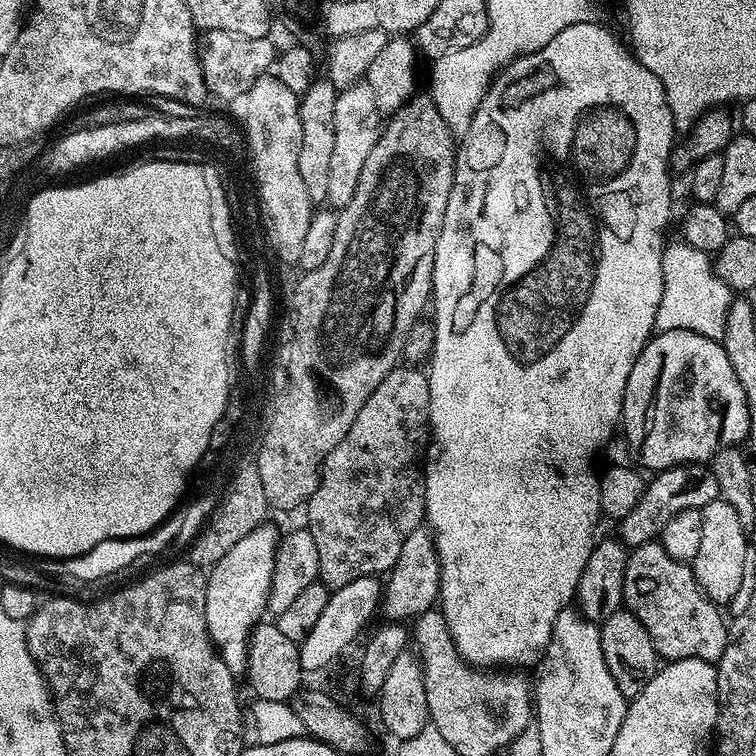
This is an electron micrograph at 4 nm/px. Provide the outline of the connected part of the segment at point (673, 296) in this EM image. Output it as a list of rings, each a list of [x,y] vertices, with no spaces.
[[[677,242],[669,243],[664,249],[662,258],[662,298],[656,314],[656,332],[666,330],[690,330],[694,334],[702,334],[711,340],[723,341],[724,331],[726,330],[726,314],[728,307],[732,305],[734,293],[731,288],[726,286],[716,277],[712,271],[713,257],[702,250],[694,250],[694,246]]]

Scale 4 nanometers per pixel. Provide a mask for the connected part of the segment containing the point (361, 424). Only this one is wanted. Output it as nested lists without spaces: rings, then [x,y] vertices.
[[[397,366],[390,370],[390,374],[386,374],[386,378],[382,378],[382,382],[378,382],[378,390],[374,390],[373,394],[370,394],[370,398],[362,406],[362,410],[355,416],[354,422],[351,424],[350,430],[347,431],[346,437],[330,452],[330,454],[324,459],[324,464],[320,470],[320,481],[318,486],[314,490],[314,494],[308,499],[306,505],[306,513],[308,512],[308,521],[306,521],[306,527],[309,534],[314,538],[314,546],[318,546],[318,566],[320,567],[320,580],[326,585],[329,590],[340,588],[345,585],[349,585],[350,582],[354,582],[356,578],[362,578],[363,576],[379,577],[381,574],[387,574],[391,572],[394,562],[398,562],[398,553],[402,551],[402,546],[406,543],[406,537],[409,536],[416,528],[421,527],[425,523],[426,517],[424,515],[424,507],[426,506],[426,486],[424,485],[424,466],[426,463],[426,445],[430,440],[430,414],[429,414],[429,398],[430,398],[430,386],[428,385],[428,373],[421,370],[419,367],[408,366],[412,368],[404,368],[405,366]]]

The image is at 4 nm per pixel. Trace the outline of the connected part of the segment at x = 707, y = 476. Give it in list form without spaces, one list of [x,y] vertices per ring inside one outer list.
[[[703,463],[677,464],[675,468],[665,468],[653,476],[656,477],[647,481],[638,506],[634,506],[634,510],[630,510],[630,514],[626,514],[618,524],[618,539],[629,549],[653,543],[674,514],[682,514],[682,510],[691,508],[705,508],[710,506],[710,502],[720,499],[718,478],[714,478],[711,467]]]

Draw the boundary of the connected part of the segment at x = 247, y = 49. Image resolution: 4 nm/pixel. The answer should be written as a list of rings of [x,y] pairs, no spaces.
[[[224,30],[205,31],[198,55],[209,93],[220,100],[239,101],[250,90],[250,86],[254,86],[259,76],[265,75],[275,65],[278,48],[270,41],[268,36],[246,38]]]

